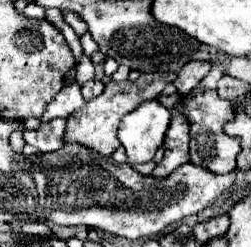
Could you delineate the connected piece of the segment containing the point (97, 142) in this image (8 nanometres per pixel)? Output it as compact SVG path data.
M159 72L159 74L141 74L141 78L137 82L111 82L105 86L105 90L85 102L79 110L75 110L69 118L67 118L67 128L65 128L65 142L67 144L81 144L89 150L95 150L99 152L101 156L111 156L119 146L121 142L117 140L117 128L119 128L119 122L125 114L129 114L129 110L135 110L141 102L147 102L147 100L155 100L163 88L167 84L171 84L175 80L175 74L173 72Z

